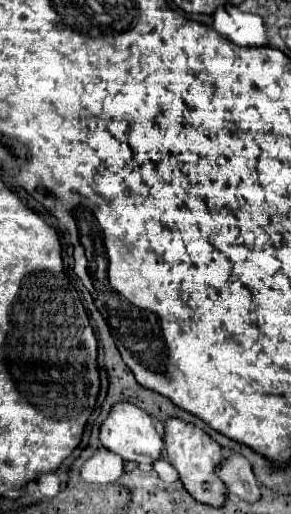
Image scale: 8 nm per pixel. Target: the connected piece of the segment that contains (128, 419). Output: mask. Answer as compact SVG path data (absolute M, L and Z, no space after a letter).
M119 401L111 407L107 419L99 427L99 441L103 447L109 451L121 455L125 461L135 461L135 463L153 463L163 455L163 439L155 431L151 415L147 411L139 409L131 401Z

